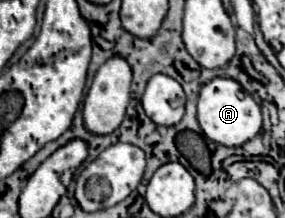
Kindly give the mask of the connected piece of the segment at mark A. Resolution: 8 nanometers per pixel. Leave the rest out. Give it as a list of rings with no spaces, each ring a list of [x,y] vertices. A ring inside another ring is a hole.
[[[214,78],[202,86],[202,92],[198,98],[198,124],[208,140],[228,148],[238,148],[260,134],[262,110],[254,102],[254,98],[242,90],[242,86],[236,80]]]

